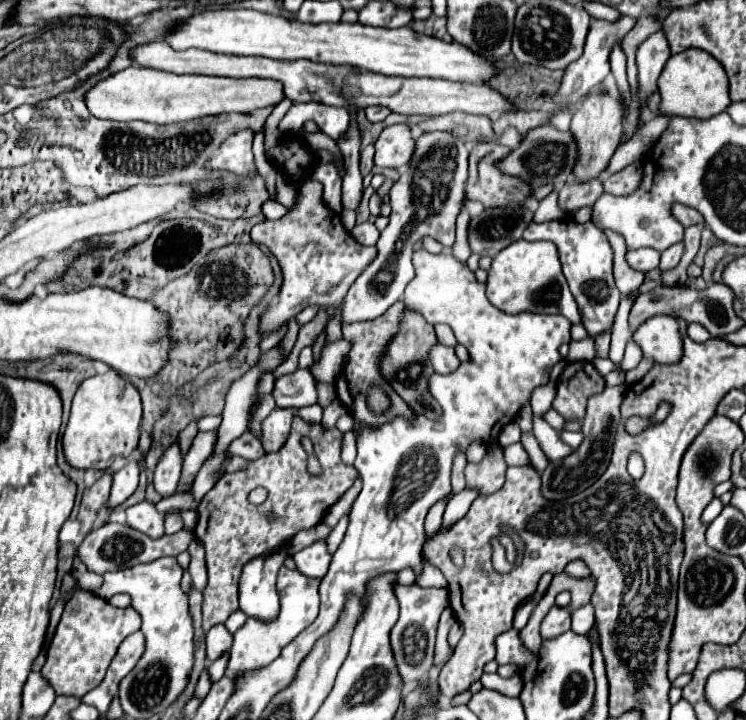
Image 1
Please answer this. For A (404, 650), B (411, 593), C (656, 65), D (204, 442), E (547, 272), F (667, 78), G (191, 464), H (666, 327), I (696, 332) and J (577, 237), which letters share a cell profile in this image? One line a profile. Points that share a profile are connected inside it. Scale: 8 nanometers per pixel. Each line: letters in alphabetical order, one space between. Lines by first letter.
A B
C
D G
E
F
H
I
J

